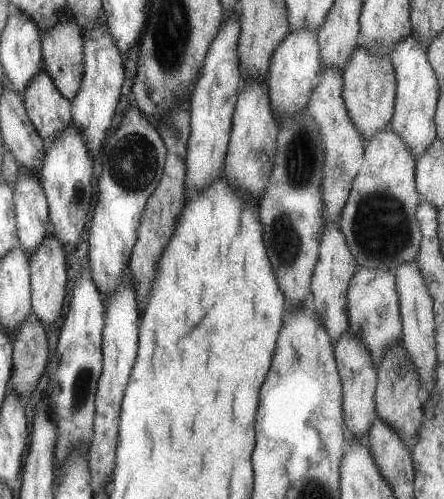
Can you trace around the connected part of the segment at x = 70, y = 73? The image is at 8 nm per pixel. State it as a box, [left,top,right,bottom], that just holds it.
[41,16,84,100]

